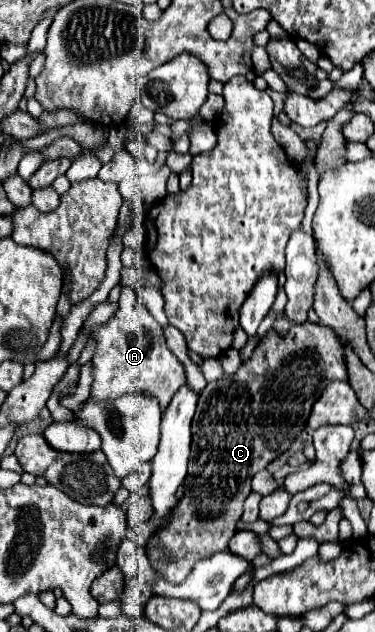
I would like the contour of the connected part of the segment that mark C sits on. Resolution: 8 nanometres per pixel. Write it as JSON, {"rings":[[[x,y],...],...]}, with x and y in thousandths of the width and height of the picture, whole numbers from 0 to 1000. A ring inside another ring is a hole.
{"rings":[[[829,509],[776,513],[776,522],[760,535],[739,532],[733,525],[717,525],[680,551],[675,563],[621,592],[621,601],[627,604],[573,601],[552,608],[547,617],[536,620],[509,671],[515,699],[509,699],[504,750],[493,759],[499,778],[477,794],[456,826],[413,845],[397,864],[403,883],[424,883],[429,873],[445,873],[467,883],[435,899],[445,918],[461,924],[483,924],[488,915],[504,911],[525,886],[605,870],[611,854],[632,842],[627,829],[643,820],[648,794],[669,778],[669,756],[680,753],[680,747],[701,744],[717,731],[733,728],[733,722],[749,722],[792,693],[792,687],[808,684],[808,677],[819,674],[829,642],[856,627],[861,614],[888,601],[925,601],[915,544],[893,532],[893,525],[883,525],[883,519],[872,516]]]}

